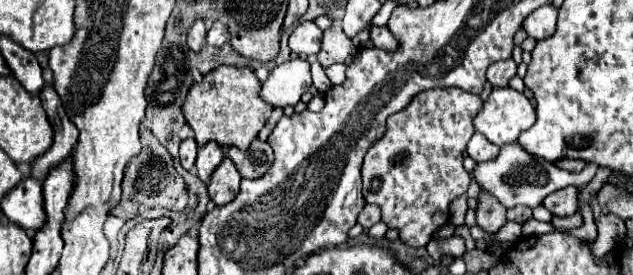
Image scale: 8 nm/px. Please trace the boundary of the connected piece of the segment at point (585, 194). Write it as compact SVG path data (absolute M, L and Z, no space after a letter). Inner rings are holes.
M599 167L596 171L596 175L593 177L592 181L582 188L579 194L579 201L586 202L590 205L592 196L600 190L600 188L606 183L611 171L606 167Z

